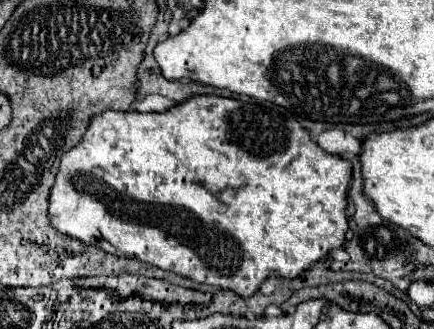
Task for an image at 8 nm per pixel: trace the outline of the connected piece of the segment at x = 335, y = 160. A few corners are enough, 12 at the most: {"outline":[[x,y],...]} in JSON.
{"outline":[[195,94],[107,110],[53,228],[239,296],[343,246],[351,162]]}

